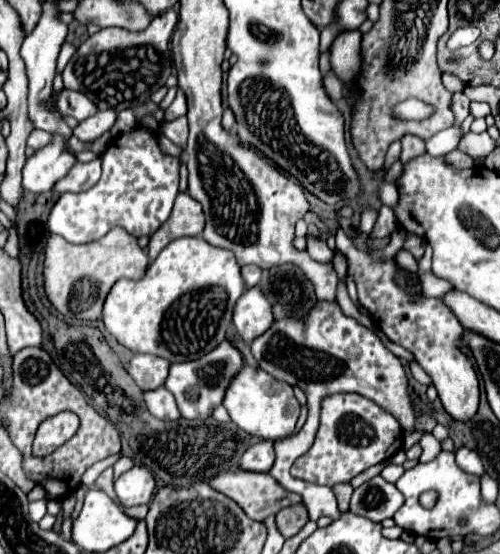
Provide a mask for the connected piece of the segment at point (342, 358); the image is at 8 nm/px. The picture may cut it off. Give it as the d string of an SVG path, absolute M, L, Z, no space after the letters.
M317 303L305 317L305 321L303 319L275 321L261 337L257 337L251 343L251 353L257 359L259 367L263 367L275 379L281 379L293 387L295 385L301 387L309 401L309 415L303 429L289 439L275 441L275 463L269 475L283 489L299 493L303 497L311 521L317 521L323 515L329 515L333 519L340 518L341 512L337 509L337 501L331 489L329 493L321 493L323 491L321 485L297 481L295 477L291 477L289 469L293 461L299 455L303 455L305 449L309 449L309 445L313 443L319 425L321 401L329 393L359 393L363 397L369 397L385 411L393 413L393 417L401 421L401 429L405 429L407 433L415 431L413 407L409 405L407 377L401 361L379 341L379 337L373 331L361 327L355 319L343 315L337 303L335 305Z

